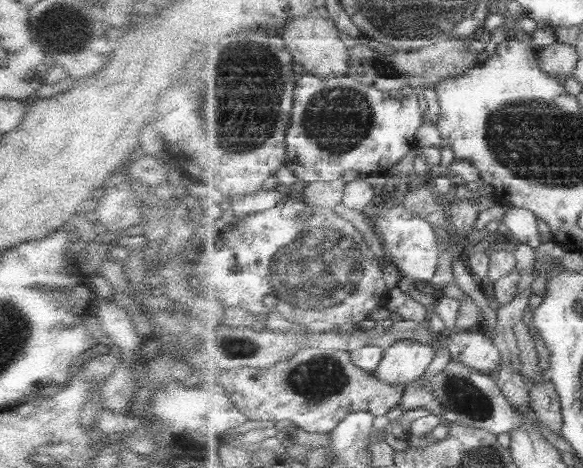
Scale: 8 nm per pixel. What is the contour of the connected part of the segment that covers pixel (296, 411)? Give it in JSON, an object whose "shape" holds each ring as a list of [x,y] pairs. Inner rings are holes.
{"shape":[[[305,348],[293,358],[267,369],[247,366],[217,372],[215,382],[227,391],[249,420],[290,421],[305,432],[317,434],[330,434],[352,412],[386,415],[391,408],[399,406],[406,391],[403,384],[387,384],[359,368],[347,350],[323,348]]]}

